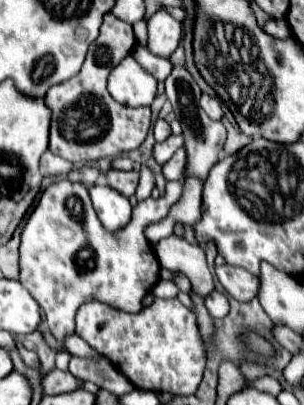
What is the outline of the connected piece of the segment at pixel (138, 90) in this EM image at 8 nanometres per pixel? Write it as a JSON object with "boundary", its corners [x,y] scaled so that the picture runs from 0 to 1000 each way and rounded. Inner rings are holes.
{"boundary":[[[421,138],[362,178],[355,222],[408,262],[493,262],[513,242],[513,198]]]}

